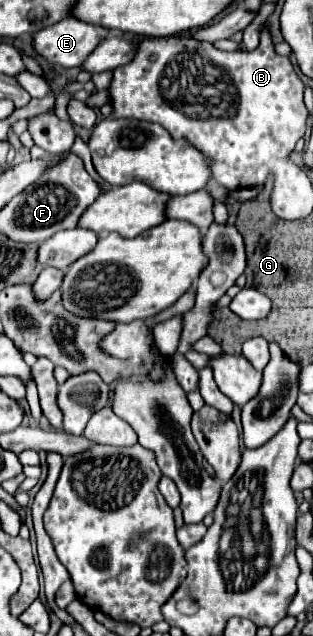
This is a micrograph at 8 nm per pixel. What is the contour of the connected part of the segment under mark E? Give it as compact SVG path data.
M67 17L51 27L41 29L35 35L33 47L51 65L57 67L81 67L83 59L95 51L99 41L107 37L109 29L81 23L75 17Z

